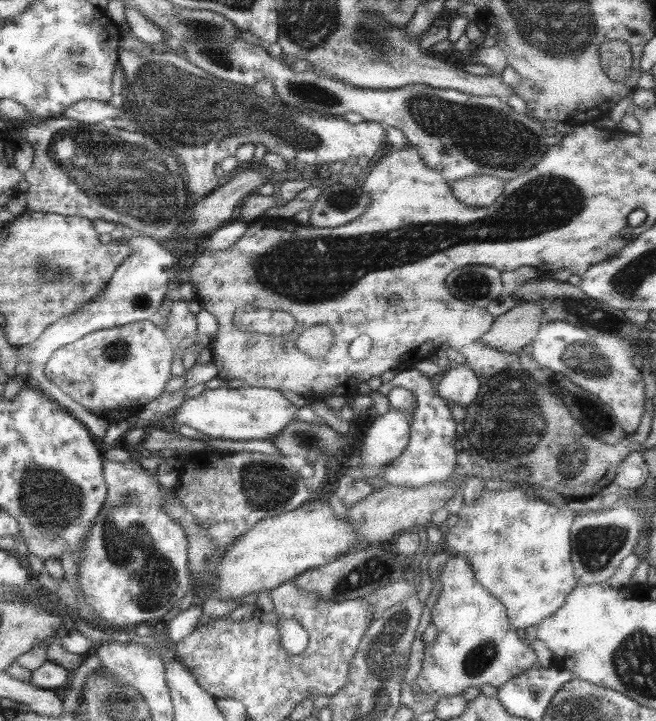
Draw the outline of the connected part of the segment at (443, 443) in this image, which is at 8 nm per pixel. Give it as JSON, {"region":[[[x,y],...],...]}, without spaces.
{"region":[[[415,368],[396,372],[390,381],[380,384],[376,390],[386,396],[393,386],[411,391],[413,412],[409,423],[407,445],[399,457],[380,473],[380,479],[387,485],[399,487],[423,487],[447,483],[452,478],[456,466],[458,451],[455,451],[453,444],[459,432],[458,425],[453,421],[449,407],[447,407],[447,401],[433,389],[430,378]]]}

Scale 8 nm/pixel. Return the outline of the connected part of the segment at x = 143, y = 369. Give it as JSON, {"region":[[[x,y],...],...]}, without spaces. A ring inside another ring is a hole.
{"region":[[[148,320],[95,330],[51,353],[43,365],[44,377],[79,406],[105,421],[123,421],[163,392],[170,375],[173,343],[163,329]]]}

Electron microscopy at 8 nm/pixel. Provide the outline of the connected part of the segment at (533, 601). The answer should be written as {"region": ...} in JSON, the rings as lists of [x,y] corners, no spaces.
{"region":[[[519,487],[511,490],[490,492],[483,488],[480,496],[472,504],[463,506],[454,526],[442,527],[441,544],[443,551],[453,557],[465,558],[473,572],[474,580],[493,598],[497,598],[505,608],[508,623],[514,628],[527,628],[541,622],[545,616],[551,616],[575,589],[570,562],[569,527],[575,516],[566,506],[553,506],[534,496],[528,496]]]}

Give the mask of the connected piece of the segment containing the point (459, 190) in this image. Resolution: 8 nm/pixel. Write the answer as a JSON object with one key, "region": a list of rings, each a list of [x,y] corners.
{"region":[[[469,176],[455,180],[450,184],[450,189],[457,202],[467,204],[469,208],[481,208],[492,204],[504,189],[504,183],[495,176]]]}

